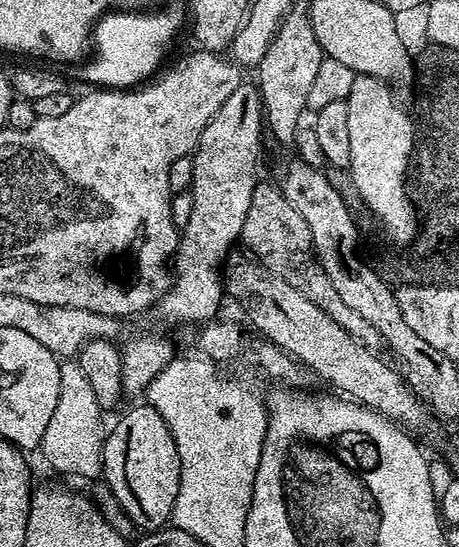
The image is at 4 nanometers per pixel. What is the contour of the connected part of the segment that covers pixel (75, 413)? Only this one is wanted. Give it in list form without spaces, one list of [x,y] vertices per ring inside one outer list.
[[[61,361],[58,405],[54,407],[54,416],[50,416],[50,424],[46,424],[46,436],[42,436],[39,453],[44,453],[45,460],[60,474],[99,479],[104,468],[106,425],[103,417],[98,396],[94,396],[94,388],[90,388],[90,380],[86,380],[79,361]]]

